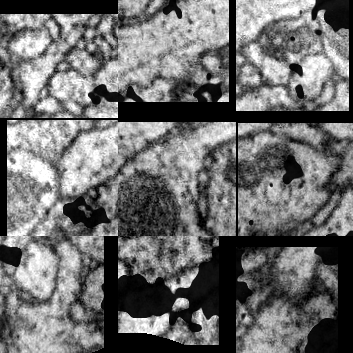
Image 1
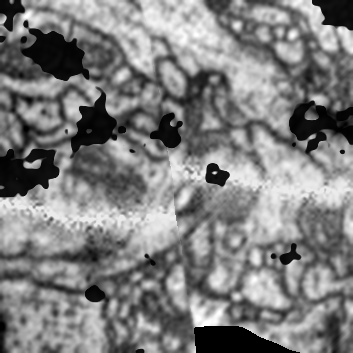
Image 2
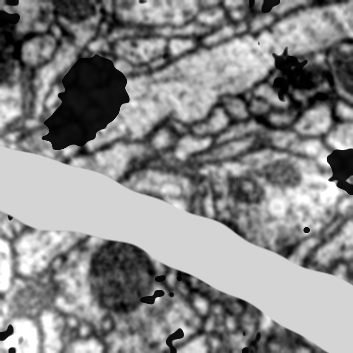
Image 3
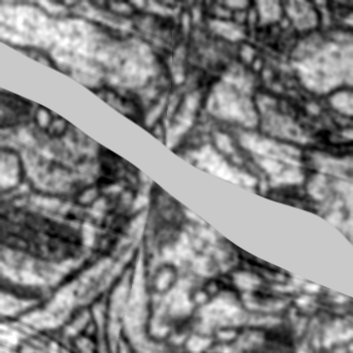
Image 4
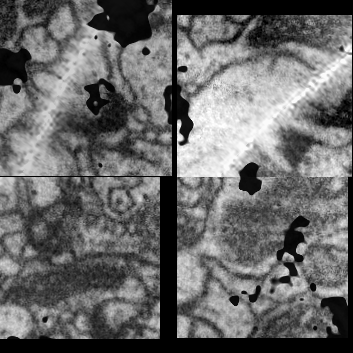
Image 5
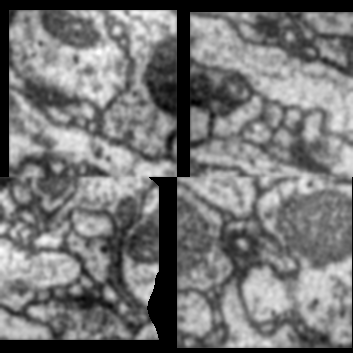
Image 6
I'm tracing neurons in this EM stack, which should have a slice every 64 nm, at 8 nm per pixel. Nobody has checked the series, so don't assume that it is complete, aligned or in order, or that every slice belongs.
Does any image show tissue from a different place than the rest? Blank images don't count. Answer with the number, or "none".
5

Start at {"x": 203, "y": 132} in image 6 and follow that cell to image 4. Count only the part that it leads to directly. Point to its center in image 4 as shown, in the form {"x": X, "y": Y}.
{"x": 4, "y": 172}

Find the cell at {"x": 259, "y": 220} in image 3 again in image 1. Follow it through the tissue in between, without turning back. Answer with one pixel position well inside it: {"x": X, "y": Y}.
{"x": 261, "y": 188}

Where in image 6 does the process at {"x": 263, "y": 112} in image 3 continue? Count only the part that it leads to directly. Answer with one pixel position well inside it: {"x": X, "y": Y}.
{"x": 258, "y": 133}

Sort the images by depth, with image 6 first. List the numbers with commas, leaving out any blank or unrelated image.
6, 1, 3, 2, 4

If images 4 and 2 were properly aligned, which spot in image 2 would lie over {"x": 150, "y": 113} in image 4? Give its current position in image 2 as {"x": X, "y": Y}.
{"x": 200, "y": 69}

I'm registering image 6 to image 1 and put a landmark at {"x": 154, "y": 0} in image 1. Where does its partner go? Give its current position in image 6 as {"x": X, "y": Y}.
{"x": 345, "y": 61}

